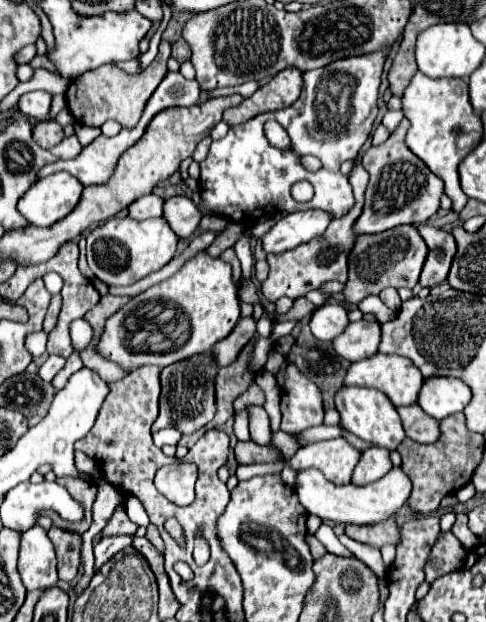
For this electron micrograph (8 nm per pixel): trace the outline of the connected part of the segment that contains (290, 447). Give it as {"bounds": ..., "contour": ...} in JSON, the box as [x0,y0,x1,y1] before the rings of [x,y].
{"bounds":[271,431,299,462],"contour":[[[283,431],[273,433],[273,435],[271,435],[271,443],[273,443],[275,447],[281,447],[281,449],[283,449],[283,458],[285,462],[289,461],[289,459],[293,457],[293,453],[299,449],[299,443],[293,439],[293,435],[283,433]]]}

